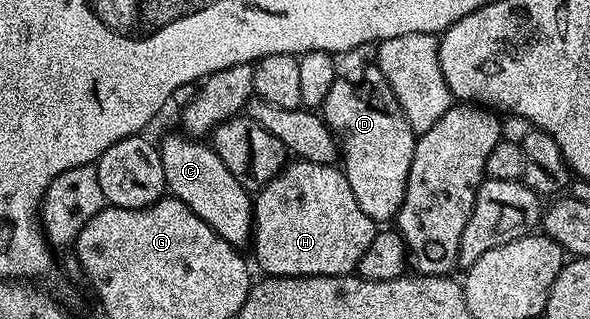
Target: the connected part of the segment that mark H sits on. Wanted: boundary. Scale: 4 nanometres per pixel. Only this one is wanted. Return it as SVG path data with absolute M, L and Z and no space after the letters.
M294 159L292 162L286 163L285 167L281 169L281 173L275 178L271 178L271 182L267 182L267 186L260 188L253 200L251 249L253 248L254 254L257 255L257 264L262 268L265 276L347 276L356 273L357 263L363 258L367 246L371 246L371 238L375 238L378 231L378 225L374 224L371 218L367 218L367 214L363 214L363 210L359 210L359 202L355 202L355 194L351 194L351 186L347 182L344 171L332 164L316 164Z

